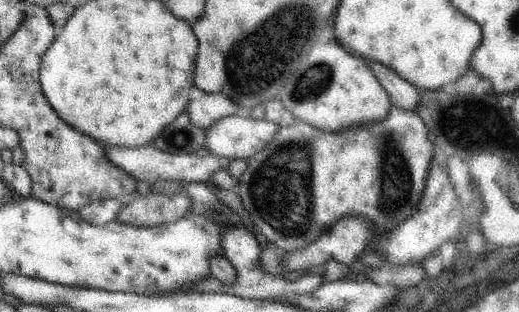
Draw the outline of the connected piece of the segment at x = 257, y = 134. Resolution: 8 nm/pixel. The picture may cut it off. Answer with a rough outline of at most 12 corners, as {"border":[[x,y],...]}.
{"border":[[229,115],[207,129],[215,157],[251,158],[273,141],[279,126]]}

